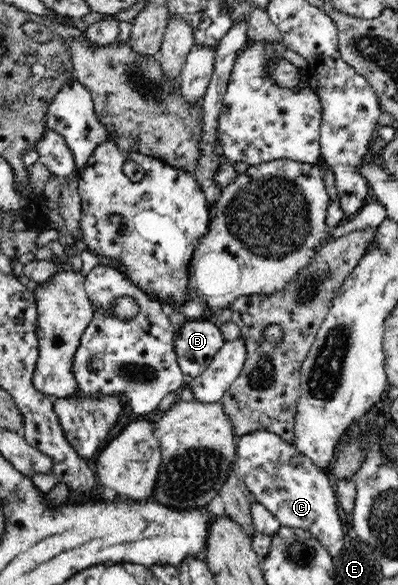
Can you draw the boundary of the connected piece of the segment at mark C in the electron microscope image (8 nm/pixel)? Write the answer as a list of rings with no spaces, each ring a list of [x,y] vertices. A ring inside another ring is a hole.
[[[256,430],[238,438],[237,458],[234,468],[241,474],[254,501],[272,513],[280,521],[280,526],[307,530],[333,557],[344,548],[344,526],[338,515],[336,492],[324,471],[316,468],[310,458],[302,454],[294,444],[285,442],[269,431]]]

